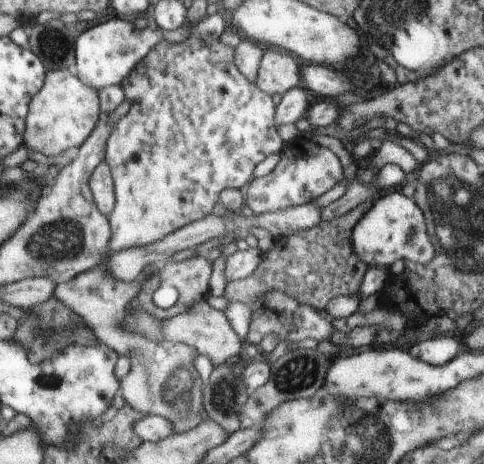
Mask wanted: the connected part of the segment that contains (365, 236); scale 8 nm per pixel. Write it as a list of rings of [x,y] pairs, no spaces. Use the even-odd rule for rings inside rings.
[[[394,191],[379,195],[374,207],[368,211],[354,227],[351,235],[352,249],[366,266],[380,265],[390,269],[392,263],[402,259],[416,264],[430,263],[434,259],[434,245],[426,231],[425,213],[416,201]]]

